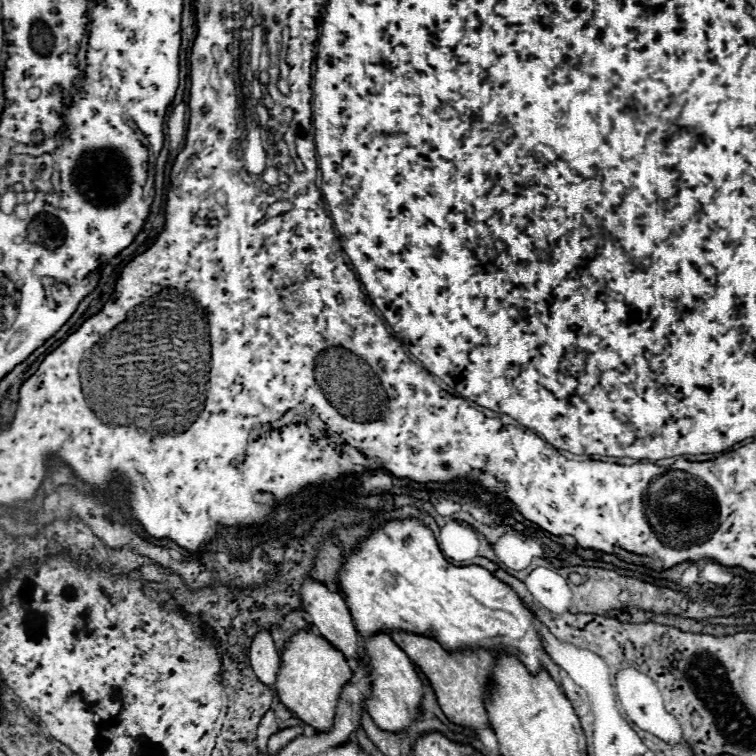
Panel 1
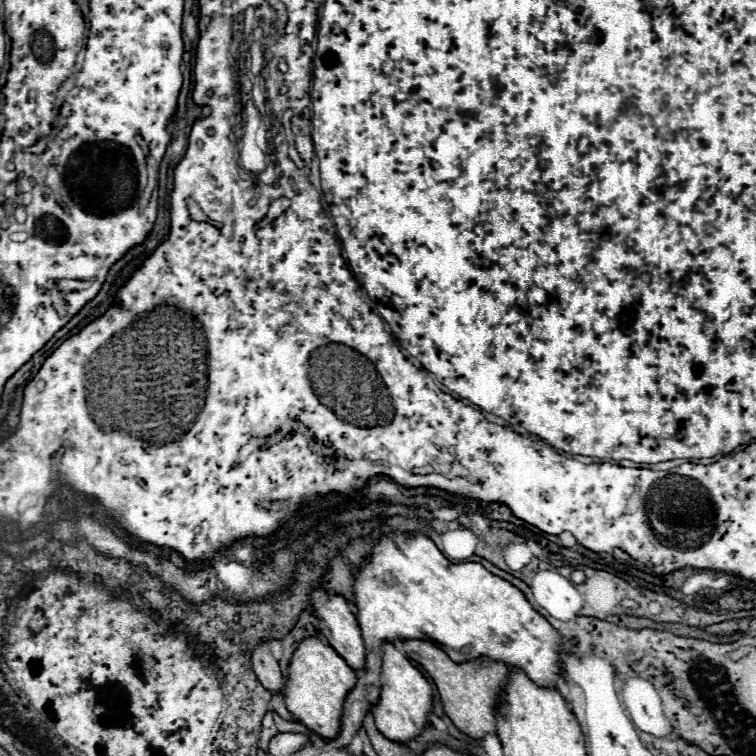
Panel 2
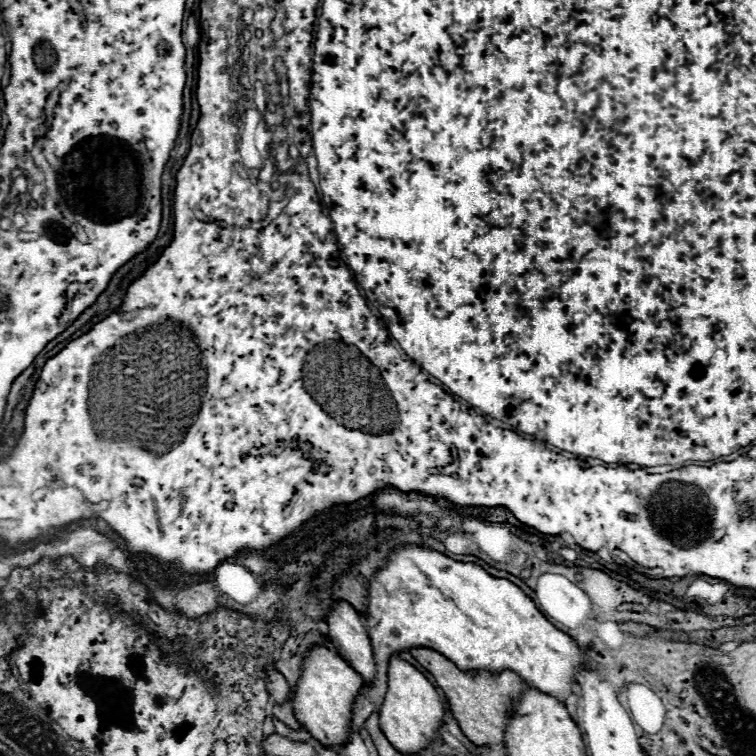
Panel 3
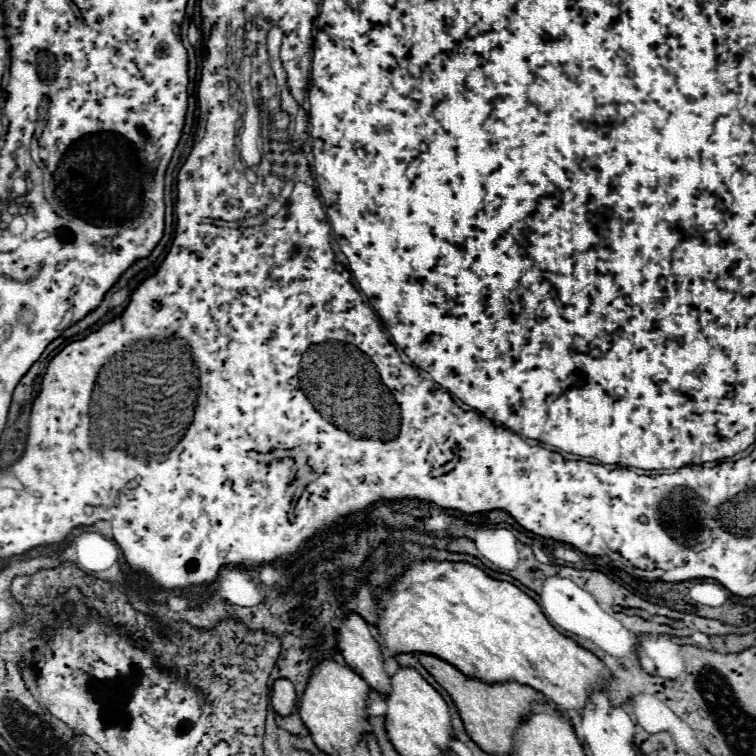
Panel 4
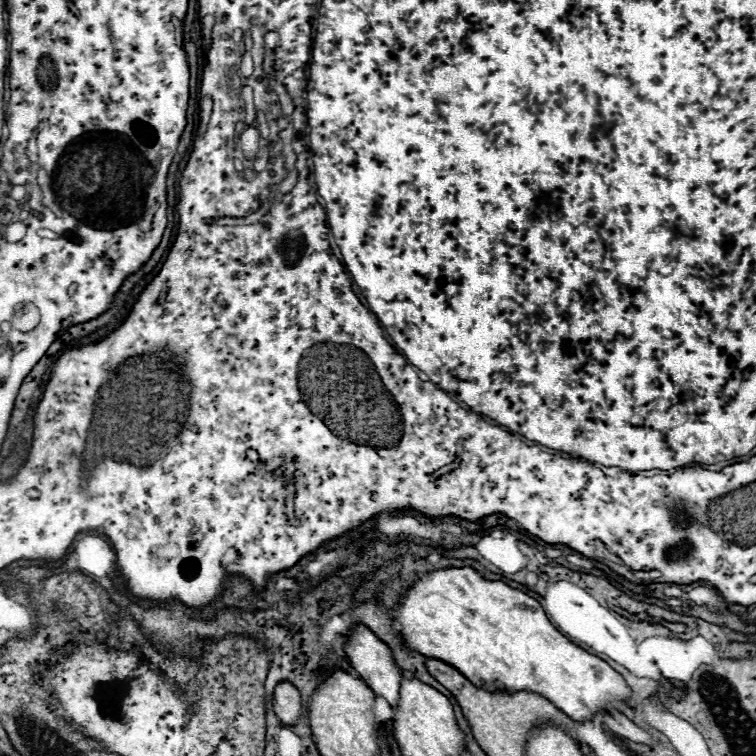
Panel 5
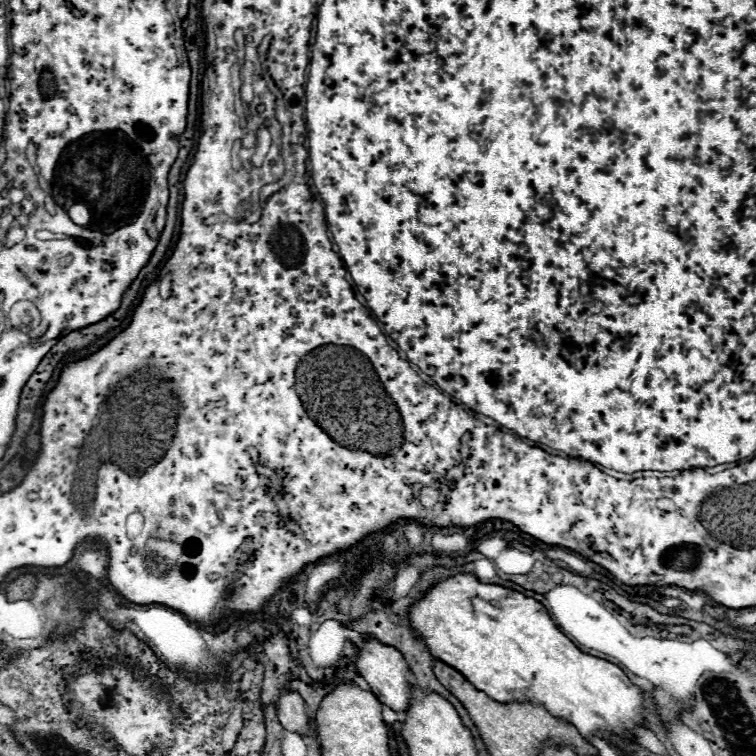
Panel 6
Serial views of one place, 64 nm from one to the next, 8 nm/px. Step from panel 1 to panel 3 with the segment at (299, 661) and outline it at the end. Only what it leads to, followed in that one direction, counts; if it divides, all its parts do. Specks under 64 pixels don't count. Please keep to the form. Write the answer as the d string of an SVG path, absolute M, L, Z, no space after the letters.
M314 646L304 660L302 678L290 698L290 704L294 706L294 716L322 746L344 748L352 736L352 728L348 728L348 724L352 724L352 708L362 686L362 676L354 672L340 656L324 646Z

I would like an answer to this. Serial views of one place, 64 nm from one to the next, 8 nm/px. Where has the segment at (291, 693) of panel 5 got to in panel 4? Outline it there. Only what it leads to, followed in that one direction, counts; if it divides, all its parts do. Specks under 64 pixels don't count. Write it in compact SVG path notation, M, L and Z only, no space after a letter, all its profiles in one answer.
M280 678L274 682L274 688L272 688L272 706L276 710L276 714L280 716L290 716L292 710L296 708L296 702L298 696L296 696L296 690L294 690L294 684L286 678Z

